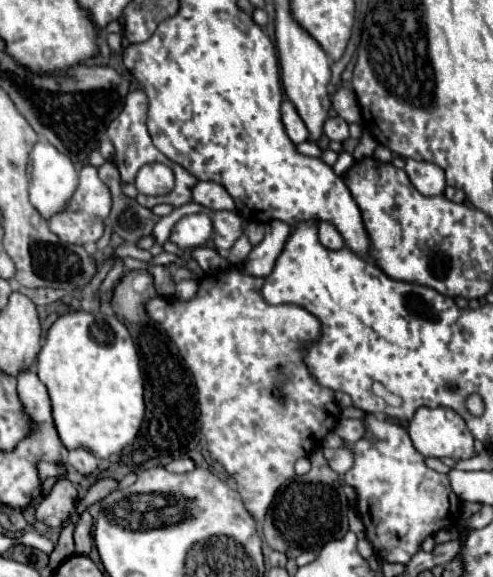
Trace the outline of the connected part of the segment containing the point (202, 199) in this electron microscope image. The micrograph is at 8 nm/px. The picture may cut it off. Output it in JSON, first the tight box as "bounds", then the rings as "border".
{"bounds":[193,182,235,212],"border":[[[197,182],[197,186],[193,188],[193,202],[201,204],[201,206],[207,206],[213,212],[217,212],[217,210],[235,210],[233,198],[217,182]]]}

